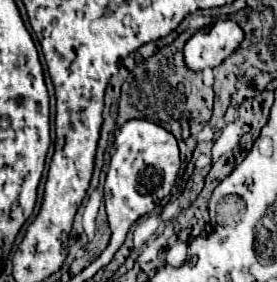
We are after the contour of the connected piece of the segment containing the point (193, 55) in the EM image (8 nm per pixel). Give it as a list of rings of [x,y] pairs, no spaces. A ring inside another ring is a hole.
[[[219,20],[195,32],[183,48],[183,60],[189,70],[219,66],[243,40],[243,30],[233,20]]]

